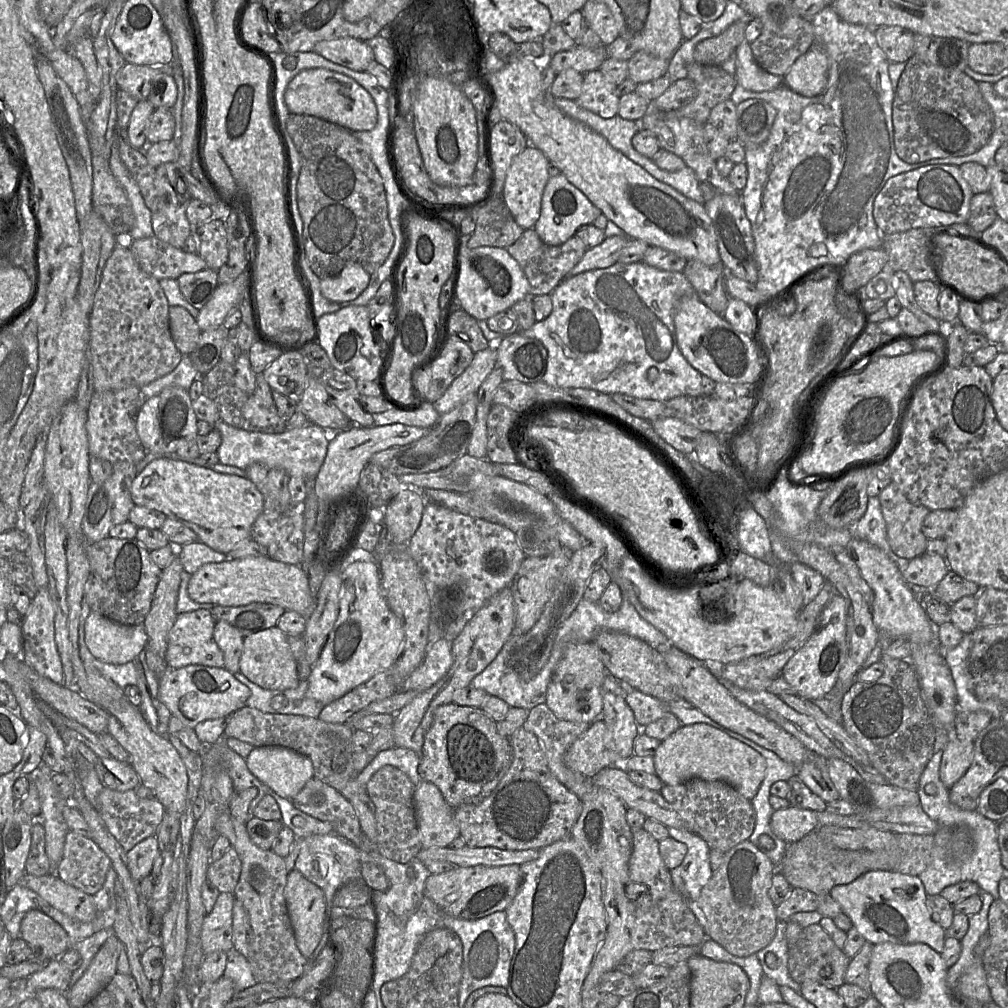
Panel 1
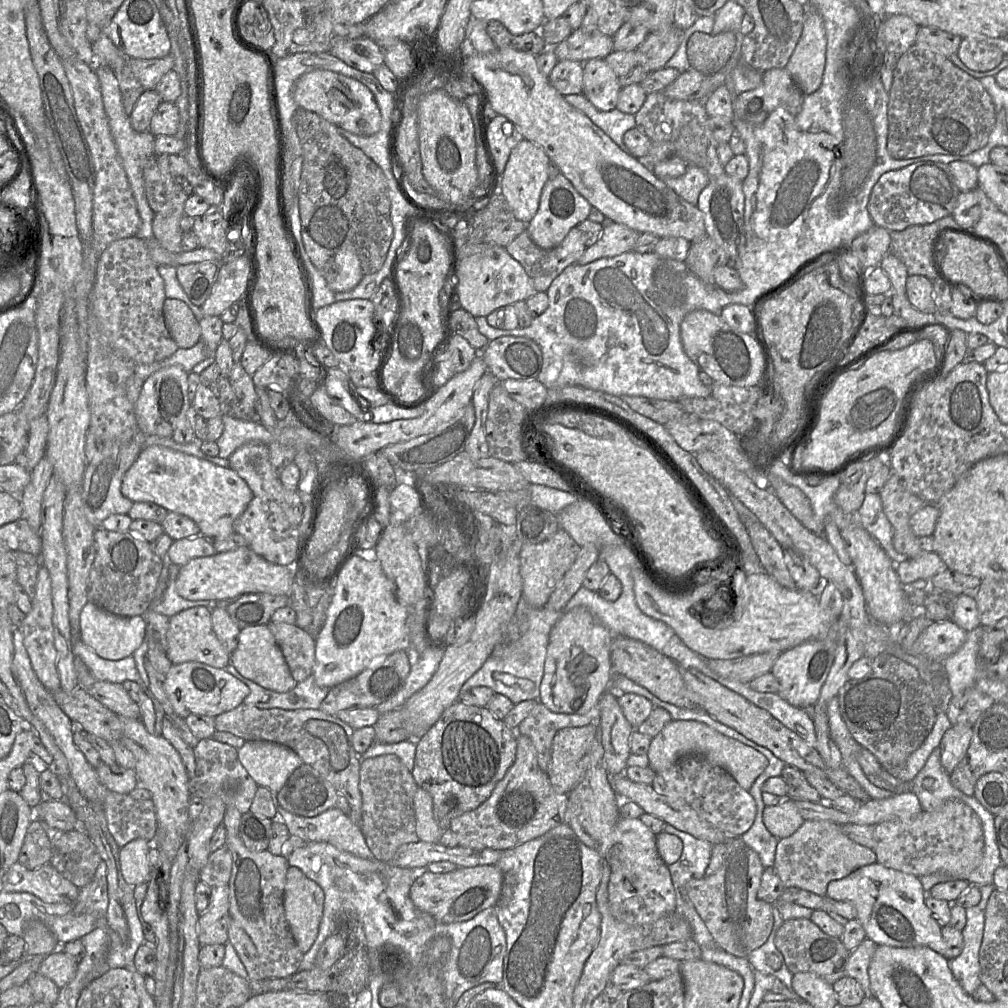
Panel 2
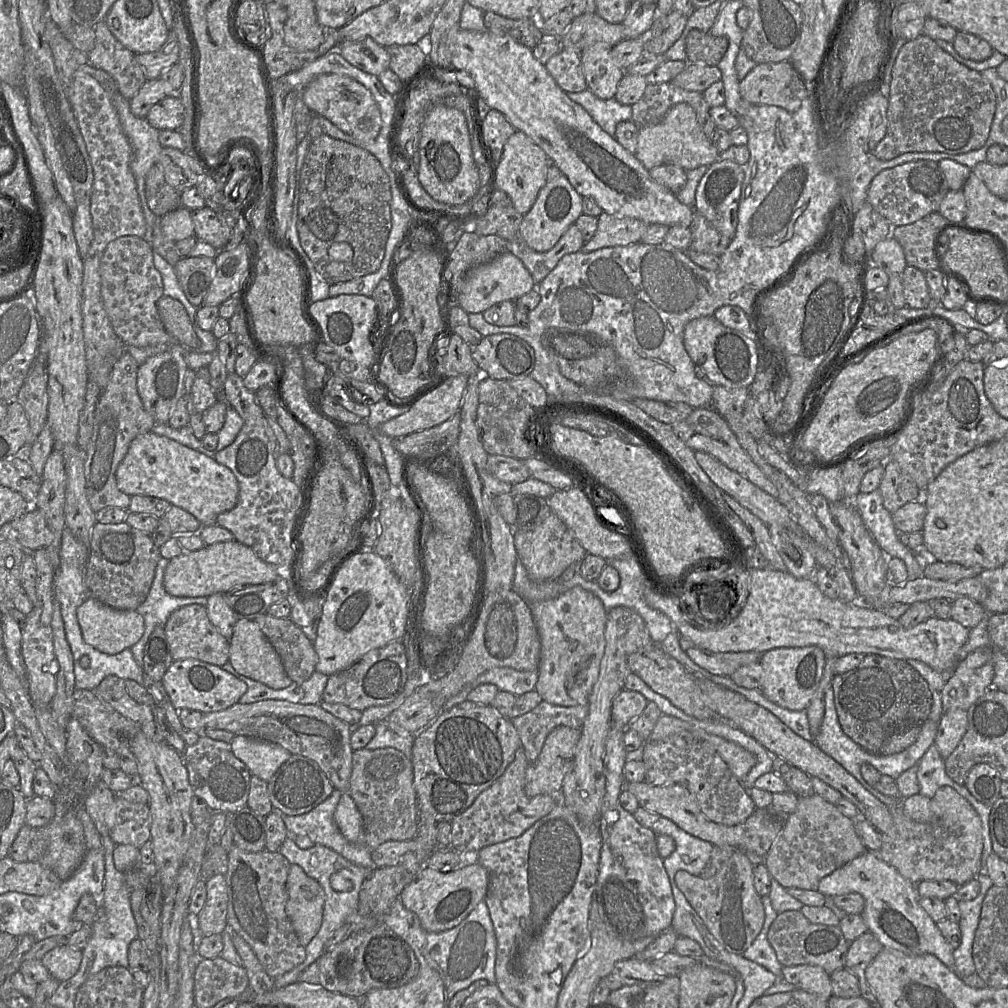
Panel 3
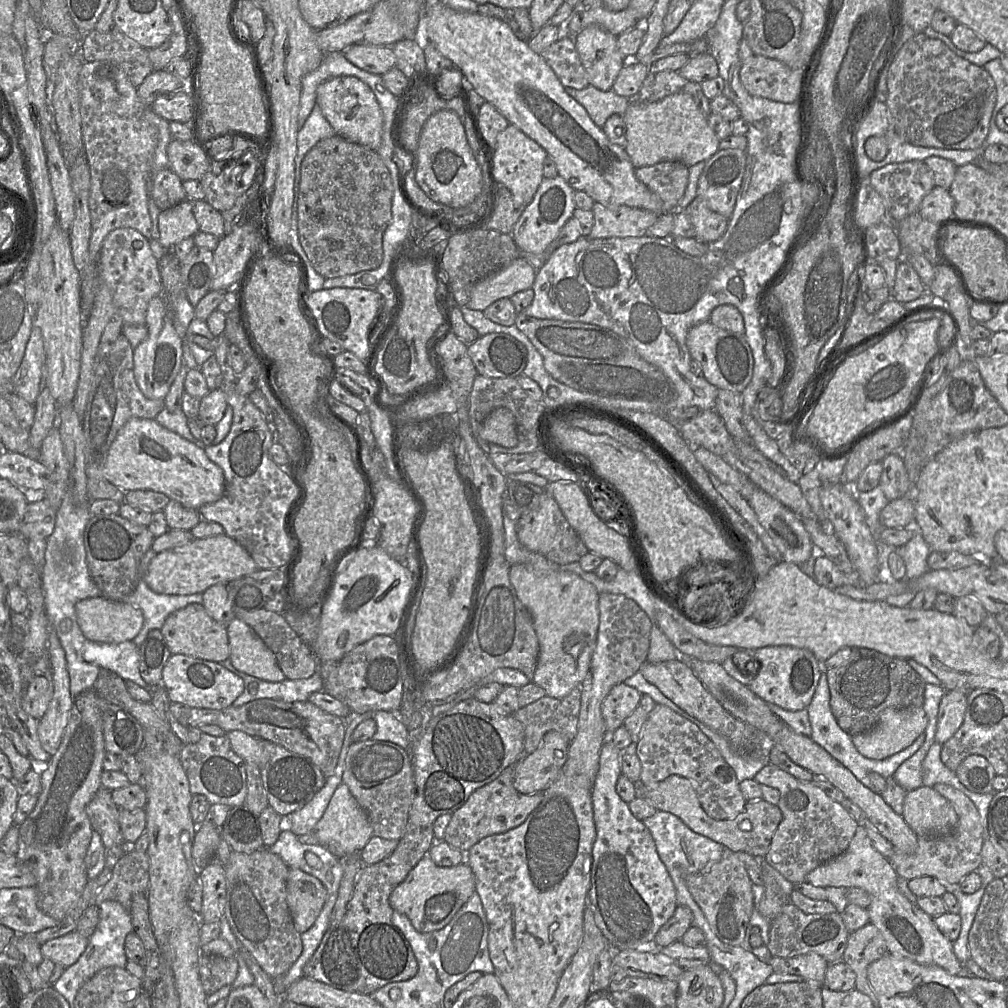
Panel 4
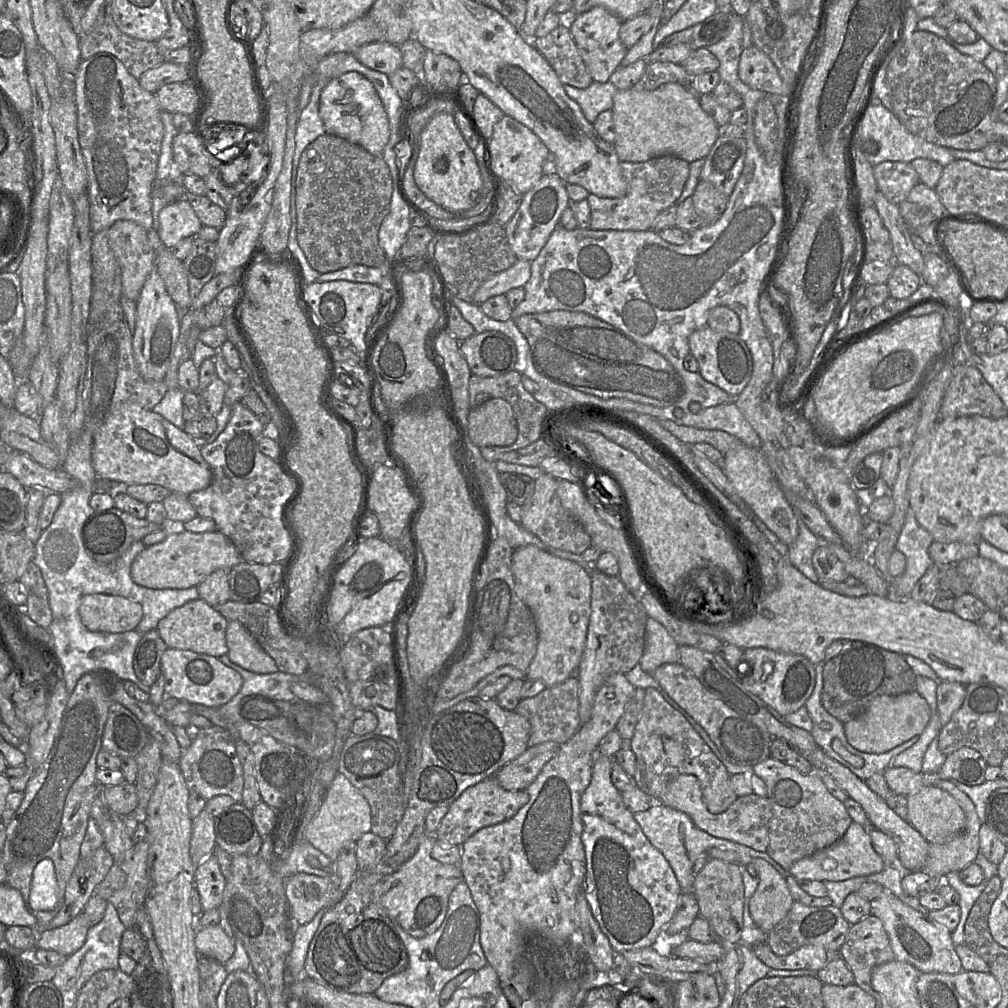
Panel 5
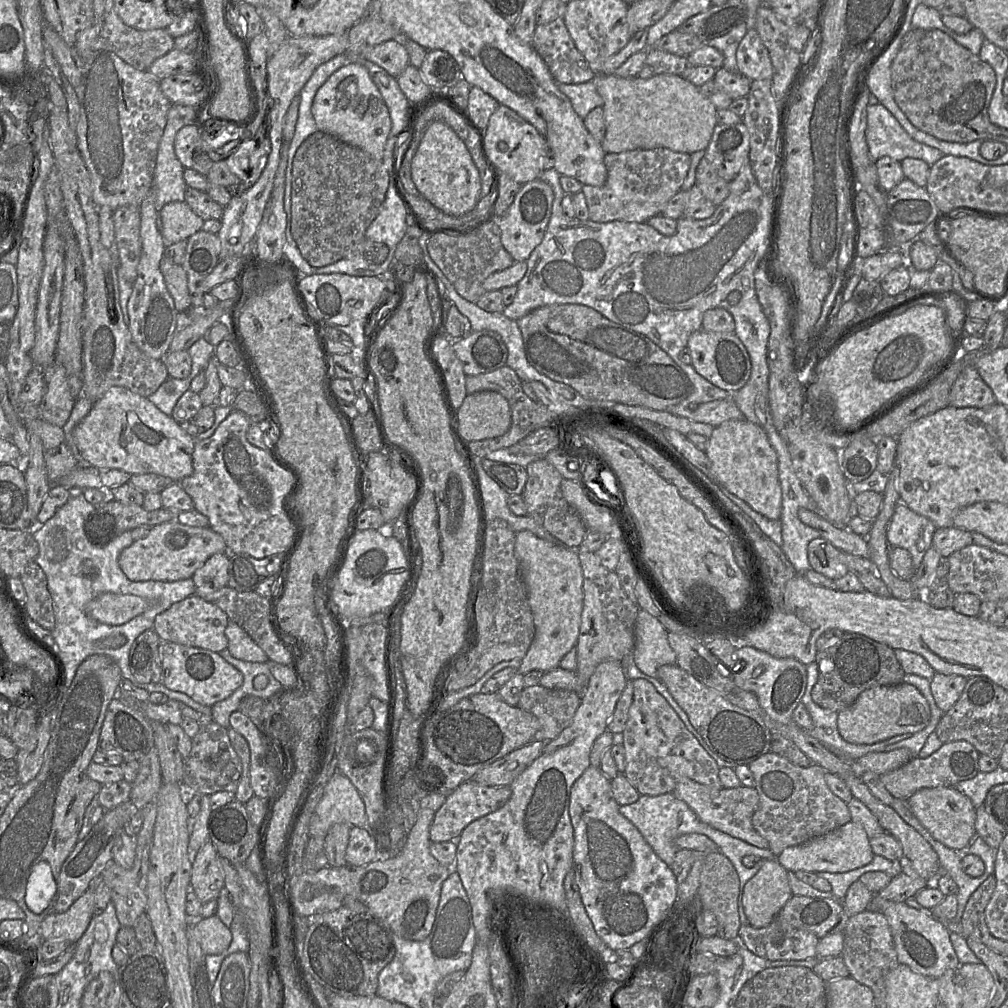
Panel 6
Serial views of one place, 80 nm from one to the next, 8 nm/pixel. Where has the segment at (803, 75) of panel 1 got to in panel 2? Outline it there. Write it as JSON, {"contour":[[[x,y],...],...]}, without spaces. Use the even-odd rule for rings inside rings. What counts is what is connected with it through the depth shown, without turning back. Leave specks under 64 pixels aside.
{"contour":[[[807,4],[804,23],[799,41],[785,67],[803,94],[815,92],[822,84],[826,65],[827,39],[822,16],[811,5]]]}

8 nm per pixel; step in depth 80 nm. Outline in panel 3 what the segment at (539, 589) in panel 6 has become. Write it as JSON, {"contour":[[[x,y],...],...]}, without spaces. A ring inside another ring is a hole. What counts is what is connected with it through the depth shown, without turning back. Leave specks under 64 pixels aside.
{"contour":[[[574,586],[554,599],[530,602],[530,610],[540,639],[540,661],[535,690],[546,701],[558,706],[587,704],[596,683],[605,650],[606,610],[601,600],[590,591]]]}

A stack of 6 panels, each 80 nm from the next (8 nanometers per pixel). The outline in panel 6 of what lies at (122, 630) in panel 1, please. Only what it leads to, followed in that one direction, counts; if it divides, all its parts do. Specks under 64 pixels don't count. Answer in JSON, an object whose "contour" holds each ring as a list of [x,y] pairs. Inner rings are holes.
{"contour":[[[102,593],[88,602],[85,613],[100,623],[118,626],[143,614],[148,607],[147,601],[139,596]]]}

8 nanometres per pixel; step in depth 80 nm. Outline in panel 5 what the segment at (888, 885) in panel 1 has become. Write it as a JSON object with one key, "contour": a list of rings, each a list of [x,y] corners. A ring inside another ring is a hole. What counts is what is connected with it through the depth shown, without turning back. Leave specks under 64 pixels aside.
{"contour":[[[852,822],[838,841],[809,857],[798,860],[790,867],[788,872],[796,880],[844,881],[858,876],[869,876],[879,873],[885,865],[885,861],[873,848],[867,827]],[[886,889],[870,904],[871,914],[877,916],[883,923],[895,959],[909,963],[926,973],[957,974],[963,970],[951,932],[945,926],[931,920],[928,914],[923,914],[904,904]]]}

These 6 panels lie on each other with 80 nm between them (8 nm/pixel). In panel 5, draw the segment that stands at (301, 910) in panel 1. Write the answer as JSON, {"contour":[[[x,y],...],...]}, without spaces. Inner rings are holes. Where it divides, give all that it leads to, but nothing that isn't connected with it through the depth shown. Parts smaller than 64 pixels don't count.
{"contour":[[[296,873],[286,879],[285,892],[292,918],[297,925],[303,925],[321,909],[332,907],[335,885],[328,877]]]}

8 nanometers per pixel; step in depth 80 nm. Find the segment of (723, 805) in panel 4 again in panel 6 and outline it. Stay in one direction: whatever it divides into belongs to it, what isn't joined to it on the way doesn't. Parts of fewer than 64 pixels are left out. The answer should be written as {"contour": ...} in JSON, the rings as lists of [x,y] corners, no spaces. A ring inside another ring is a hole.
{"contour":[[[635,679],[632,681],[632,685],[633,701],[629,709],[627,723],[622,733],[626,764],[624,775],[639,794],[658,796],[670,793],[682,779],[691,779],[712,790],[722,789],[723,787],[718,777],[720,767],[686,728],[669,703],[645,679]]]}

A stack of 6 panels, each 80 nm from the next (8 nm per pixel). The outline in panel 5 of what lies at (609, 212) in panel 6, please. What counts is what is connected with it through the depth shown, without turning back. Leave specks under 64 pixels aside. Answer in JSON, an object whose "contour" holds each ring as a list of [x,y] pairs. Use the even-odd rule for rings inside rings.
{"contour":[[[670,155],[655,157],[645,162],[620,162],[620,168],[628,185],[624,196],[601,198],[589,193],[587,197],[591,211],[590,229],[592,230],[645,231],[650,229],[660,212],[677,202],[690,171],[687,161]]]}

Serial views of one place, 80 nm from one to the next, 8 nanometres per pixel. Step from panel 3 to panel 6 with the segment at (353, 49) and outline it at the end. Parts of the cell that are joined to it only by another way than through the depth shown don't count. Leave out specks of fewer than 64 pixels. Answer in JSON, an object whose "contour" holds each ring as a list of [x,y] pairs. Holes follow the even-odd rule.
{"contour":[[[401,39],[388,40],[367,48],[355,56],[375,63],[395,78],[410,65],[409,54]]]}

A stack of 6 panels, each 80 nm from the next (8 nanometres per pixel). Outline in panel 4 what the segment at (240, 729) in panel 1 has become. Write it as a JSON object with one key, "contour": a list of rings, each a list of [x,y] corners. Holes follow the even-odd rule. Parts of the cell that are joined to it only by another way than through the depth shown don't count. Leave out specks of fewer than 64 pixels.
{"contour":[[[260,698],[239,707],[229,706],[220,710],[191,708],[186,727],[205,724],[217,725],[226,732],[242,731],[278,744],[309,759],[325,777],[334,774],[345,735],[345,721],[342,718],[323,711],[309,701],[284,702]]]}

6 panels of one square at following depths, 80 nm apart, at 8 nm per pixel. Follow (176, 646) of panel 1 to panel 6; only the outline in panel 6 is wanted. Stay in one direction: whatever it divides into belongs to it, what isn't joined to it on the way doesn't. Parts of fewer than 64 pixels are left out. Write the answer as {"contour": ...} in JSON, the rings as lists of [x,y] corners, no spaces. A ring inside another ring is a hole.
{"contour":[[[192,595],[180,602],[174,603],[166,611],[158,614],[155,617],[153,629],[162,641],[219,653],[228,648],[228,639],[225,635],[228,622],[228,616],[219,607],[197,595]]]}

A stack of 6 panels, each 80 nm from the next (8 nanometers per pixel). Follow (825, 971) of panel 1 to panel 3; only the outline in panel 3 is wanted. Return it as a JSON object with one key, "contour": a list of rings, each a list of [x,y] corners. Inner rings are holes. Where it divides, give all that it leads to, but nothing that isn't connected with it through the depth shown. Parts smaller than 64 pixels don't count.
{"contour":[[[799,910],[779,913],[770,926],[768,940],[783,966],[819,966],[829,975],[845,967],[849,942],[840,927],[812,923]]]}

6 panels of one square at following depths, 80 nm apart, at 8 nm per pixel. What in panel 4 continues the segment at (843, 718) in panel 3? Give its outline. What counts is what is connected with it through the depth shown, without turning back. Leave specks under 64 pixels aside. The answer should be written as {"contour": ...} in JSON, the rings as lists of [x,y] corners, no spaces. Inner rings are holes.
{"contour":[[[867,648],[852,649],[853,654],[847,664],[838,668],[830,668],[826,671],[831,711],[839,726],[846,733],[853,736],[870,730],[877,723],[881,712],[887,708],[923,707],[926,682],[905,659],[888,656]]]}

